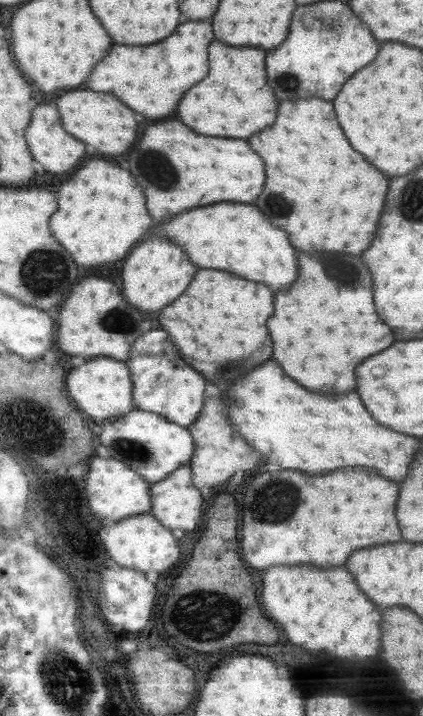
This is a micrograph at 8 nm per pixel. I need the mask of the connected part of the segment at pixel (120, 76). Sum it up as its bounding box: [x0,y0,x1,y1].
[86,22,212,118]

